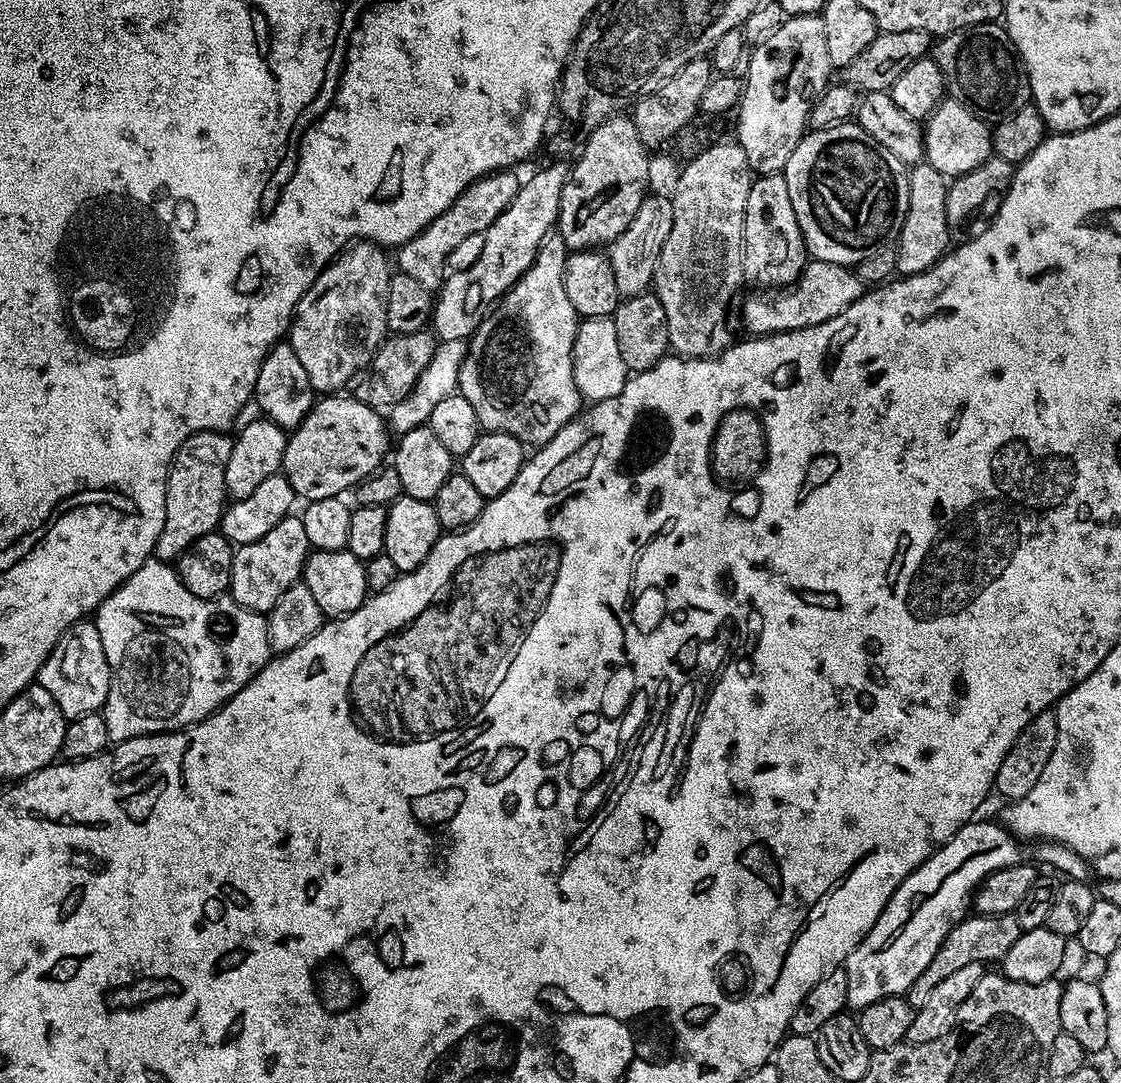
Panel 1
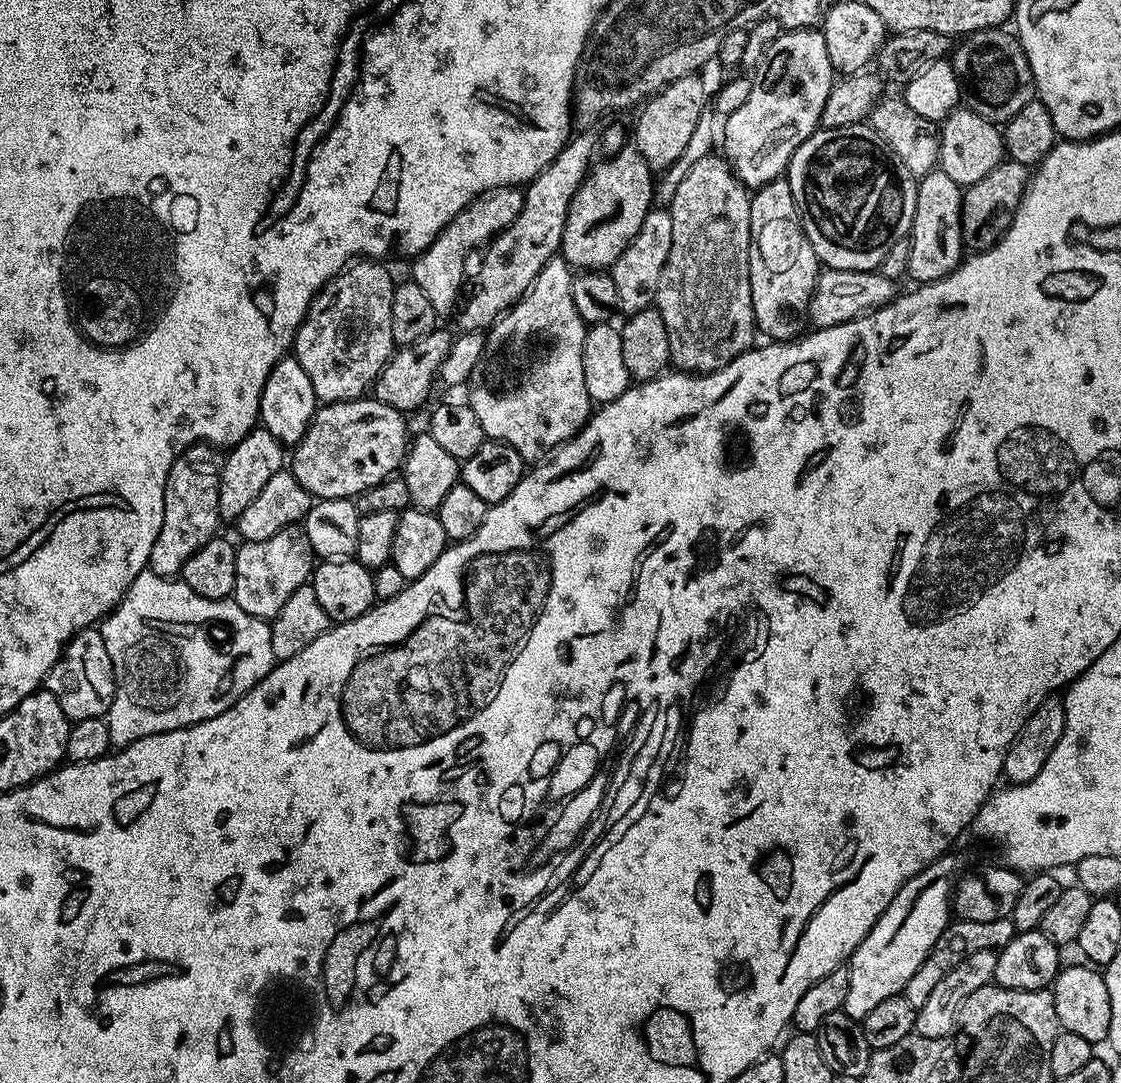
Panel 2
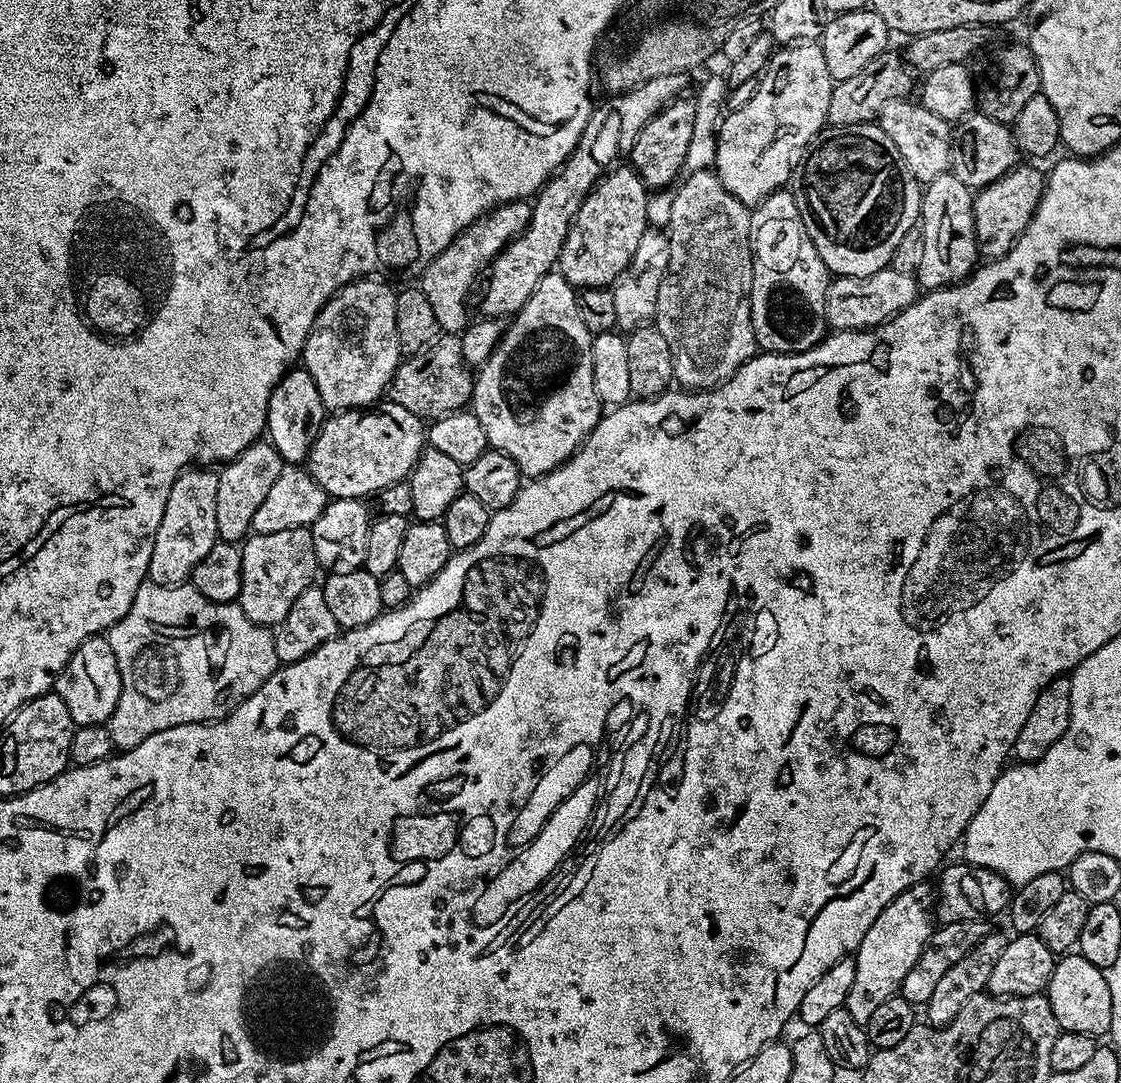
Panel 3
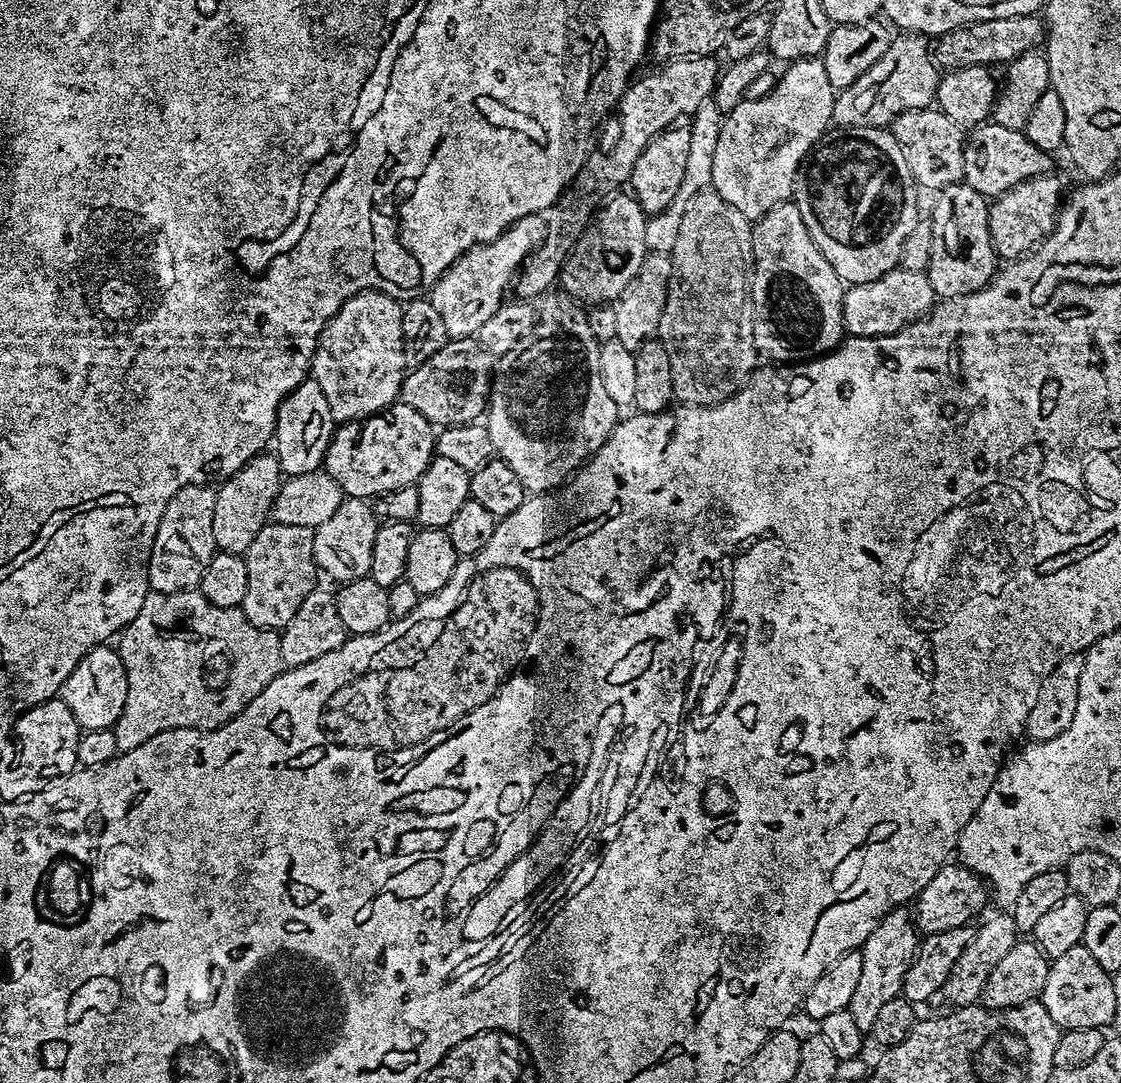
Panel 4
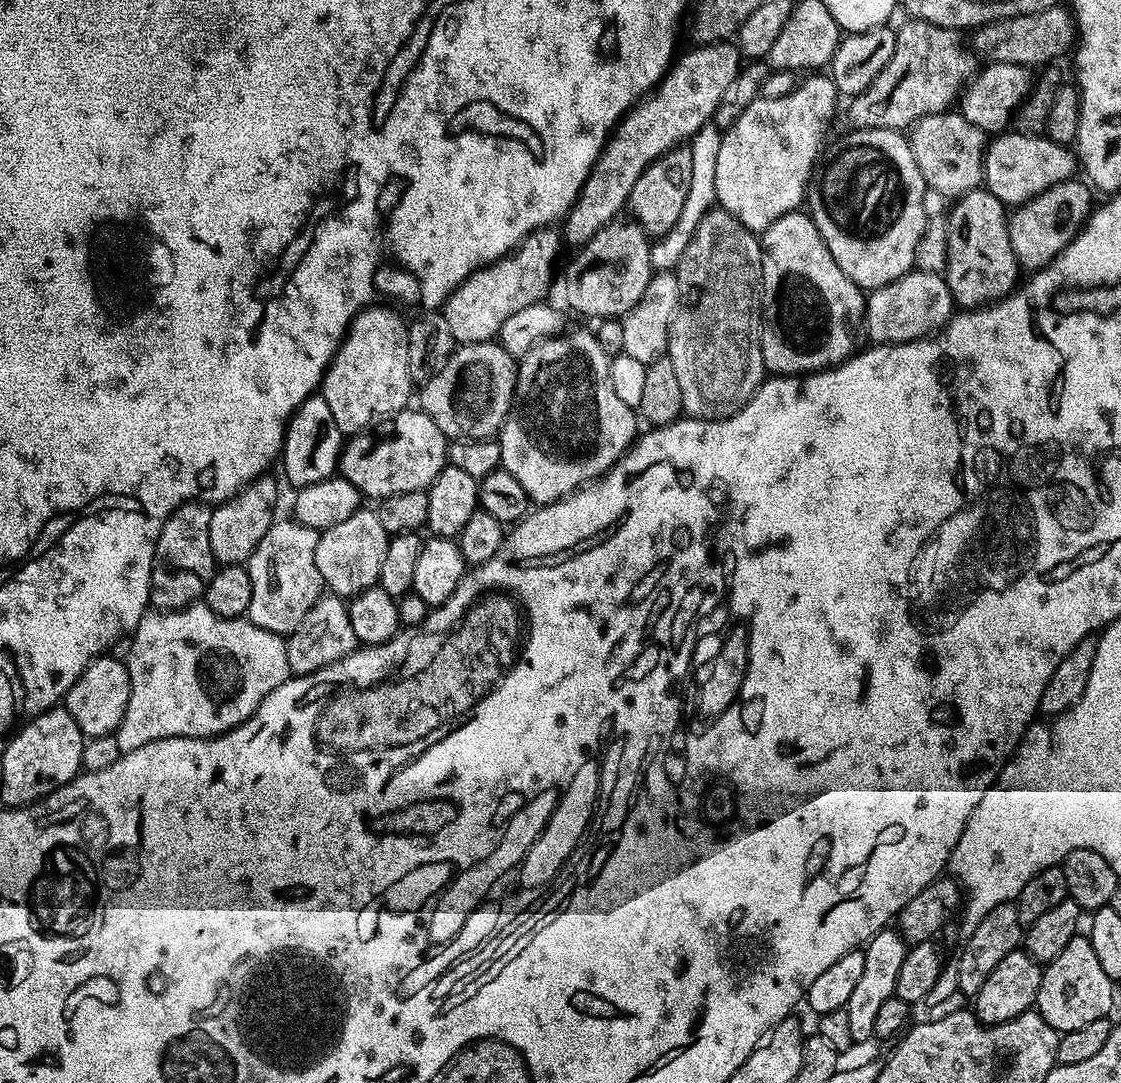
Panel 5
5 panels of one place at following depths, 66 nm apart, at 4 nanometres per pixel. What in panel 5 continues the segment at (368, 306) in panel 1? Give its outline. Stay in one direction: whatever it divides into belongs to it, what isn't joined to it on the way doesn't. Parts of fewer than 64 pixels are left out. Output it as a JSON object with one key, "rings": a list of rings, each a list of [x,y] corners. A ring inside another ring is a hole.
{"rings":[[[369,306],[361,308],[359,314],[348,325],[348,331],[344,333],[344,338],[340,342],[339,348],[336,349],[336,354],[332,358],[332,363],[324,371],[324,378],[322,381],[322,395],[326,406],[330,406],[330,414],[334,414],[334,422],[338,422],[338,430],[345,434],[355,434],[368,429],[373,426],[379,425],[381,422],[389,419],[395,412],[402,412],[405,408],[409,407],[411,398],[414,396],[414,381],[410,374],[410,350],[408,349],[408,324],[403,320],[394,309],[388,308],[392,306]]]}

